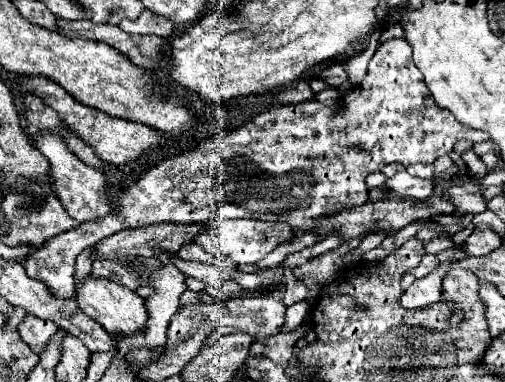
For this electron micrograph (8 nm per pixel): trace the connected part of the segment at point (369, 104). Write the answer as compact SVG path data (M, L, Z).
M391 38L377 46L365 80L349 94L341 96L339 102L323 106L317 100L309 100L297 106L271 108L225 136L201 140L195 150L163 160L139 182L129 186L111 216L95 220L95 224L79 224L77 228L51 236L23 264L29 276L45 280L49 288L55 288L57 296L73 296L77 254L123 228L139 228L161 222L195 224L225 218L263 218L269 222L285 220L293 230L313 230L317 220L343 208L355 208L367 200L365 178L369 172L381 170L391 162L401 162L403 166L415 162L431 164L435 158L451 154L453 144L459 140L483 142L487 136L459 124L451 112L435 104L431 92L427 92L419 68L411 60L409 42L405 38Z

